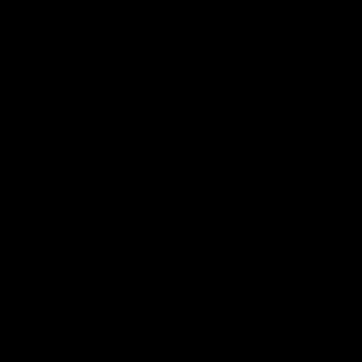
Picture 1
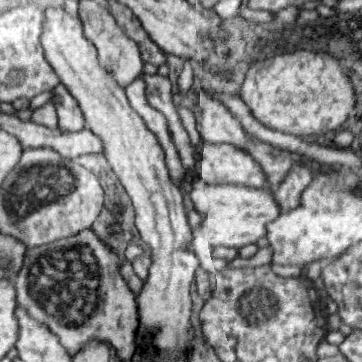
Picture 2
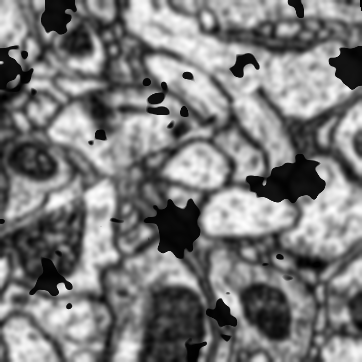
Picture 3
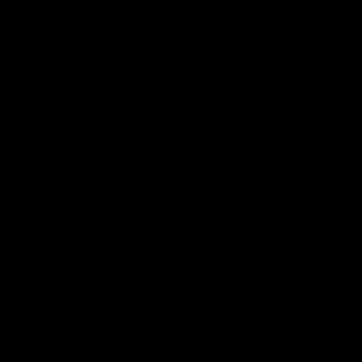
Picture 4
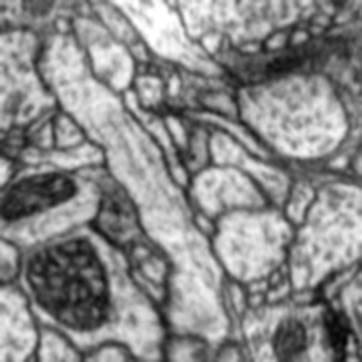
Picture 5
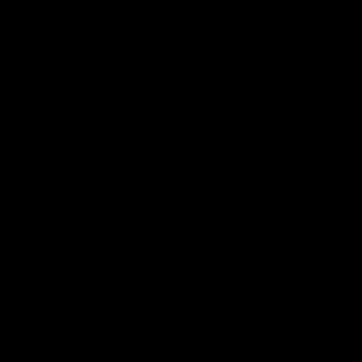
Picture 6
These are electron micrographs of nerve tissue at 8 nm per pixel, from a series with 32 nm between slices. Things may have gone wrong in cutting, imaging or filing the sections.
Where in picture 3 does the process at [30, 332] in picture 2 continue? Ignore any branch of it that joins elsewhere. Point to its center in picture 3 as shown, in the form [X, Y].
[31, 356]

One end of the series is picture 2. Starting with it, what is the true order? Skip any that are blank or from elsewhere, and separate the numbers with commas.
2, 5, 3

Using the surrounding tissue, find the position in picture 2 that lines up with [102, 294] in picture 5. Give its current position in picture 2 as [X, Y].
[95, 290]

